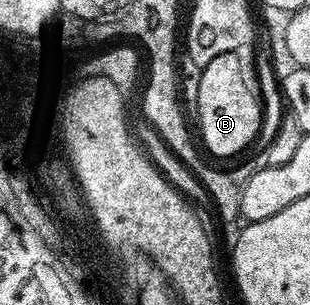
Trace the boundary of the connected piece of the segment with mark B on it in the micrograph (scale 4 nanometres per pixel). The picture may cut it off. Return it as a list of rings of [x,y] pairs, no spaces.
[[[239,46],[235,50],[231,50],[227,54],[219,54],[219,58],[215,58],[211,61],[211,63],[204,65],[200,69],[201,77],[197,80],[197,120],[201,123],[201,136],[199,132],[199,140],[203,145],[205,143],[204,151],[208,153],[210,152],[213,156],[233,156],[236,152],[241,152],[244,150],[248,144],[252,145],[258,136],[258,132],[261,131],[262,128],[262,115],[263,115],[263,107],[262,107],[262,97],[261,97],[261,88],[260,82],[257,78],[257,68],[256,62],[254,60],[254,49],[248,48],[247,46]]]

